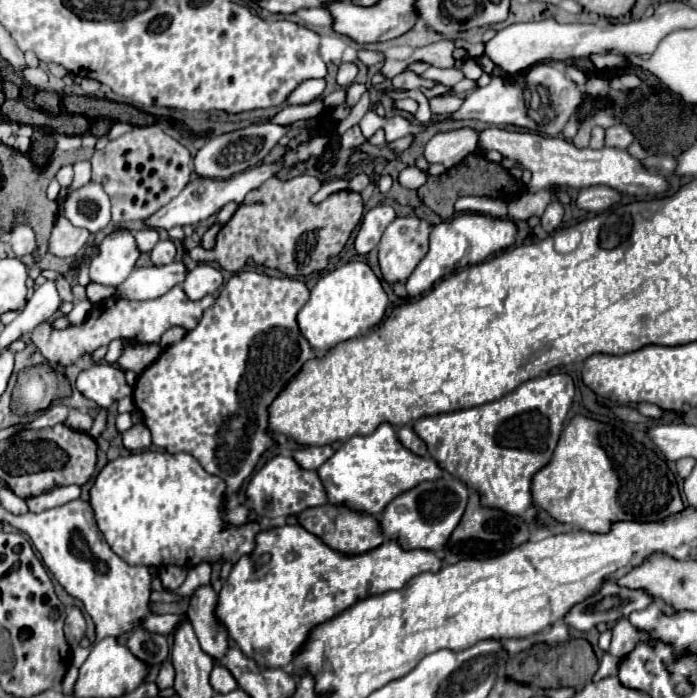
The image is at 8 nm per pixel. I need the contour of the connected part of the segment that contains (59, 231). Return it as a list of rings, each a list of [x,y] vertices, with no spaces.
[[[58,215],[54,229],[50,233],[50,245],[48,247],[50,247],[52,255],[70,259],[86,245],[88,237],[90,237],[90,233],[86,229],[78,229],[68,219]]]

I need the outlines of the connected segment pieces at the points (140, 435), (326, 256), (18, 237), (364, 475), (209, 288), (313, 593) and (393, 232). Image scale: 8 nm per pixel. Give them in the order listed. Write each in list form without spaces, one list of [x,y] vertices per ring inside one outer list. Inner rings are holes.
[[[138,423],[134,425],[132,429],[124,431],[122,433],[122,439],[124,439],[124,447],[130,449],[130,451],[142,451],[142,449],[148,449],[152,439],[150,439],[150,431],[144,423]]]
[[[274,175],[262,185],[262,189],[270,193],[271,197],[268,201],[254,203],[254,205],[244,205],[242,203],[238,207],[238,211],[232,215],[232,219],[220,229],[218,239],[216,239],[216,247],[210,249],[210,251],[204,251],[202,247],[194,247],[190,251],[190,257],[194,261],[218,261],[226,271],[238,271],[240,267],[244,267],[246,259],[252,259],[256,265],[278,269],[278,271],[282,271],[288,277],[306,277],[310,273],[326,269],[328,261],[332,257],[336,257],[344,249],[344,245],[350,239],[352,231],[360,223],[360,217],[362,217],[362,211],[364,211],[362,199],[358,195],[358,221],[350,221],[350,211],[352,211],[350,203],[348,203],[346,219],[328,217],[324,211],[320,211],[320,205],[312,205],[310,203],[310,197],[318,191],[318,179],[314,176],[301,175],[287,182],[282,182]]]
[[[18,225],[12,233],[12,245],[14,245],[14,253],[18,257],[22,255],[30,255],[36,247],[36,239],[34,239],[34,231],[28,225]]]
[[[382,423],[372,435],[352,437],[336,453],[318,467],[318,477],[332,505],[342,505],[358,513],[380,515],[380,511],[408,487],[416,487],[424,479],[438,479],[444,471],[432,459],[424,459],[408,451],[396,437],[390,423]]]
[[[198,263],[192,271],[186,273],[182,281],[182,289],[188,295],[188,299],[198,301],[206,295],[214,295],[224,283],[224,277],[218,269],[214,269],[208,263]]]
[[[300,525],[274,527],[268,531],[260,531],[256,535],[256,545],[252,553],[240,557],[232,565],[232,571],[218,593],[214,615],[216,621],[226,629],[228,639],[232,639],[246,657],[256,661],[260,667],[278,669],[292,663],[296,647],[304,643],[304,635],[308,635],[308,631],[316,627],[316,623],[332,619],[332,615],[338,615],[340,611],[344,611],[344,607],[352,607],[356,599],[364,599],[364,595],[378,595],[384,591],[400,589],[408,579],[424,571],[438,571],[440,567],[442,563],[434,553],[422,549],[404,551],[396,541],[384,541],[378,549],[372,549],[362,555],[342,555],[338,551],[332,551],[328,545],[324,545],[312,533],[304,531],[304,527]],[[264,553],[270,555],[270,561],[253,569],[257,558]]]
[[[414,215],[396,217],[384,231],[378,245],[382,279],[390,285],[404,283],[428,253],[430,225]]]

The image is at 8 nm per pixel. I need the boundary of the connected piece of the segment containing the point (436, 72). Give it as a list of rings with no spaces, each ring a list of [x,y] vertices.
[[[428,67],[420,77],[436,81],[436,83],[442,83],[442,85],[454,85],[456,81],[464,79],[464,73],[456,71],[456,69],[434,69],[434,67]]]

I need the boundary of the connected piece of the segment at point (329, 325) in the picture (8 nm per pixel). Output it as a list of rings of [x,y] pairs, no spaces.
[[[352,261],[320,277],[320,281],[310,291],[308,303],[298,313],[298,325],[308,343],[316,351],[326,353],[342,341],[366,335],[372,327],[376,327],[384,319],[386,307],[388,297],[386,291],[382,289],[380,279],[366,263]]]

